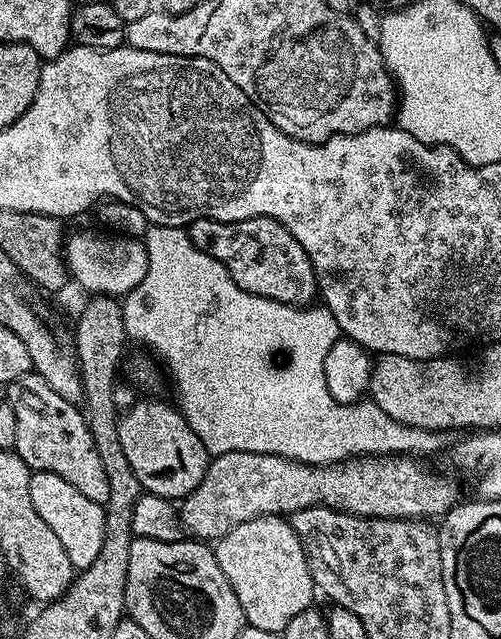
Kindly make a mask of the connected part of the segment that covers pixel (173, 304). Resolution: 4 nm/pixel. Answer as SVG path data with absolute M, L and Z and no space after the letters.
M154 225L147 230L144 242L148 253L148 273L144 273L144 281L140 281L140 285L136 285L136 289L132 289L121 304L124 329L131 340L139 339L140 342L147 343L166 362L166 367L170 370L170 379L174 382L174 391L178 394L177 406L188 421L188 425L192 425L192 433L200 437L204 449L210 452L211 456L223 455L229 451L243 451L261 455L279 455L294 463L307 463L310 467L328 467L332 463L342 463L345 459L355 457L393 457L395 455L418 457L421 456L420 453L442 450L445 452L459 440L460 435L457 430L429 431L398 423L388 413L384 413L384 410L380 409L380 405L376 403L368 405L363 411L357 411L359 409L357 406L335 401L332 393L328 393L328 385L324 381L324 361L328 357L328 349L332 349L332 345L338 343L340 332L336 325L336 317L332 317L332 313L326 306L296 307L292 303L281 303L240 289L240 285L232 281L230 270L223 263L216 261L216 257L196 249L196 245L190 240L189 230Z

